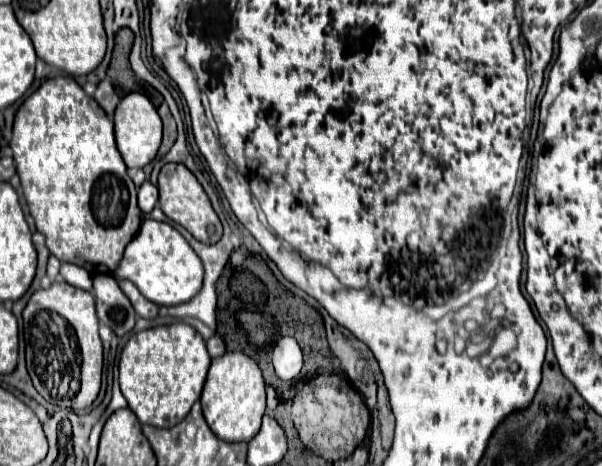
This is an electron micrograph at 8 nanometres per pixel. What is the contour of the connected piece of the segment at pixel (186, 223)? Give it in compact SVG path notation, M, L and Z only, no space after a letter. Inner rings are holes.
M165 164L159 174L159 206L165 216L169 216L173 222L181 224L187 232L191 232L199 242L215 244L221 240L223 228L221 222L209 202L209 196L205 194L199 180L193 176L193 172L183 164Z

